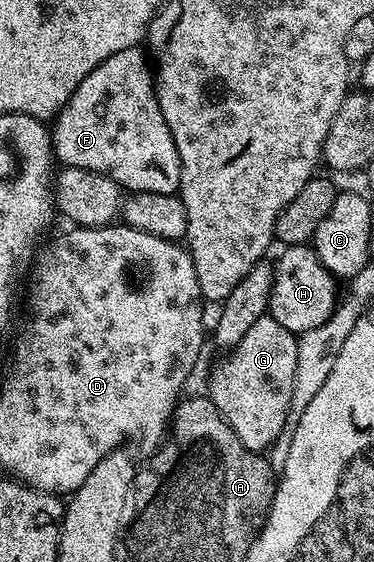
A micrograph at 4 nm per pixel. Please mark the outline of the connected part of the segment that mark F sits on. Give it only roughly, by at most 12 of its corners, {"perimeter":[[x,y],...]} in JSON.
{"perimeter":[[139,46],[55,115],[63,166],[173,194],[181,160]]}

